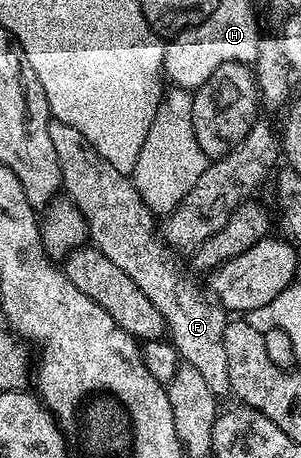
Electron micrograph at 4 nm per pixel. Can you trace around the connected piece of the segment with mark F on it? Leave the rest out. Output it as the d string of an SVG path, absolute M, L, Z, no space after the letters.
M52 121L50 141L53 142L54 153L57 154L63 190L83 213L88 223L88 238L91 246L99 249L106 257L110 257L110 261L114 261L114 265L118 265L118 269L122 269L122 273L126 273L126 277L130 277L130 281L134 281L134 285L138 285L138 289L146 293L146 297L150 297L154 309L162 313L167 338L176 346L181 360L194 365L194 369L198 369L202 377L206 377L206 385L210 385L210 389L217 397L224 397L224 394L227 396L232 386L230 385L230 365L226 361L224 330L230 319L224 308L205 288L205 292L200 288L198 280L184 275L184 267L175 259L177 256L173 248L167 246L163 238L158 237L157 216L146 205L146 201L142 201L138 189L129 176L118 172L110 161L106 161L94 149L86 137L82 137L78 129L64 122Z

